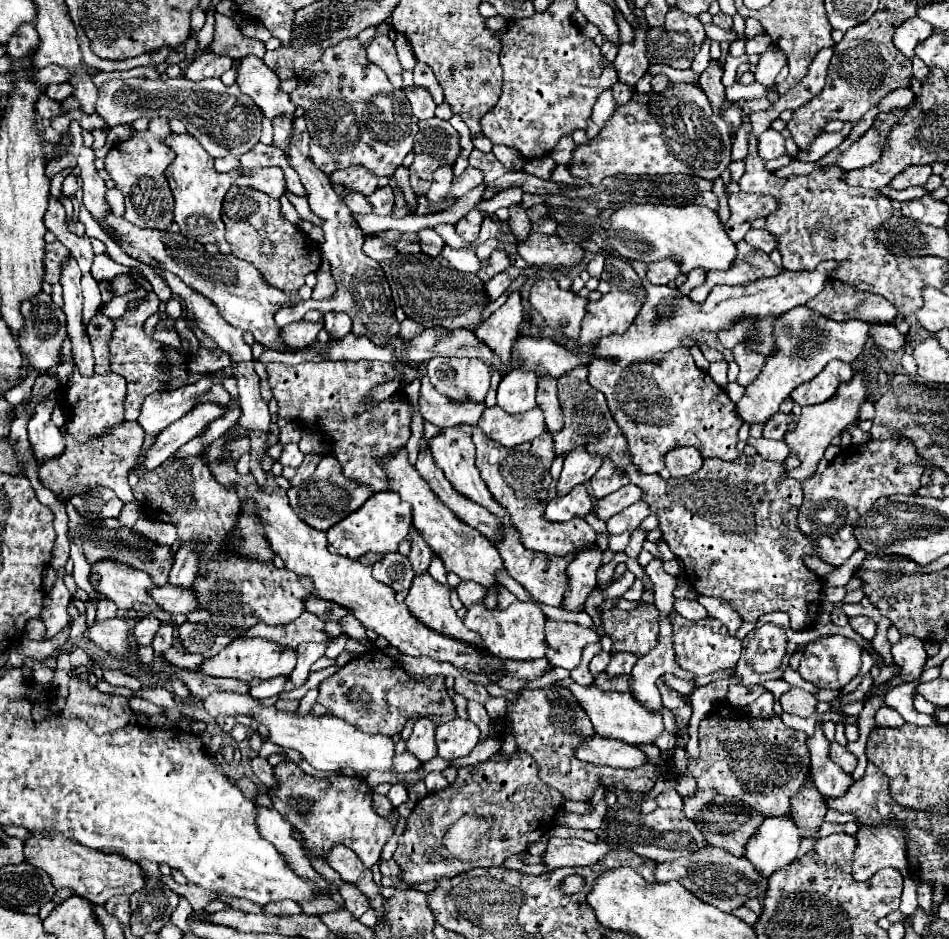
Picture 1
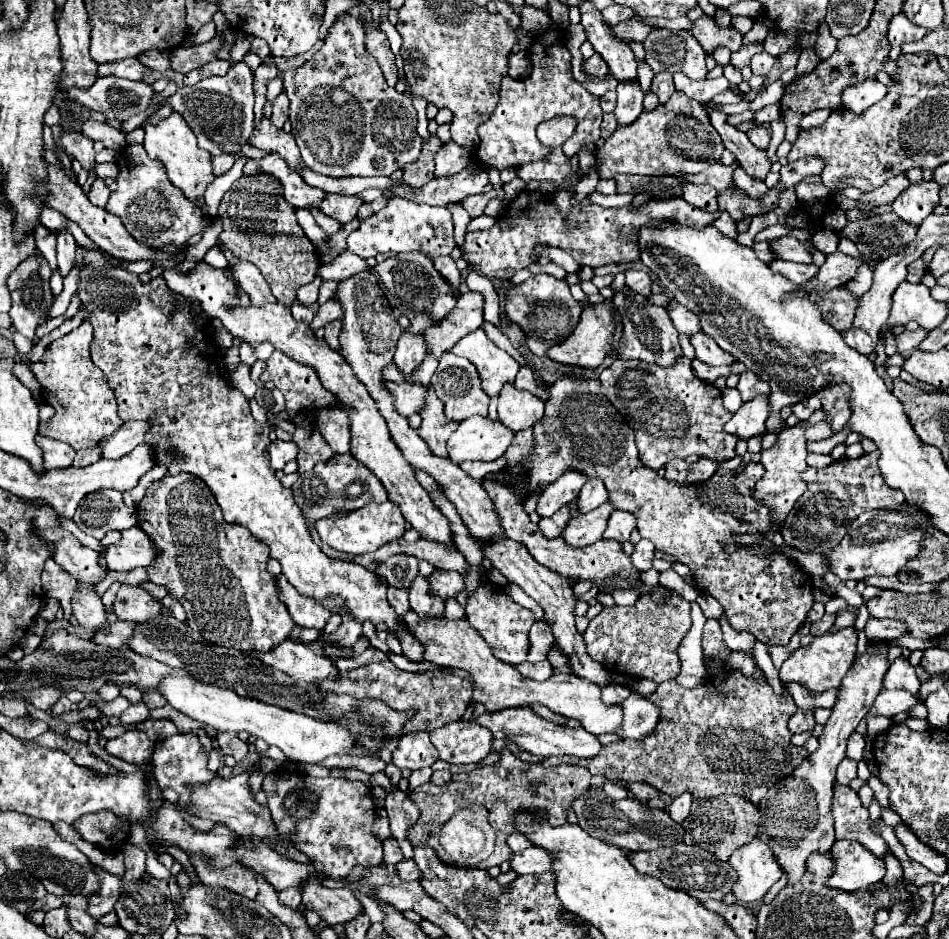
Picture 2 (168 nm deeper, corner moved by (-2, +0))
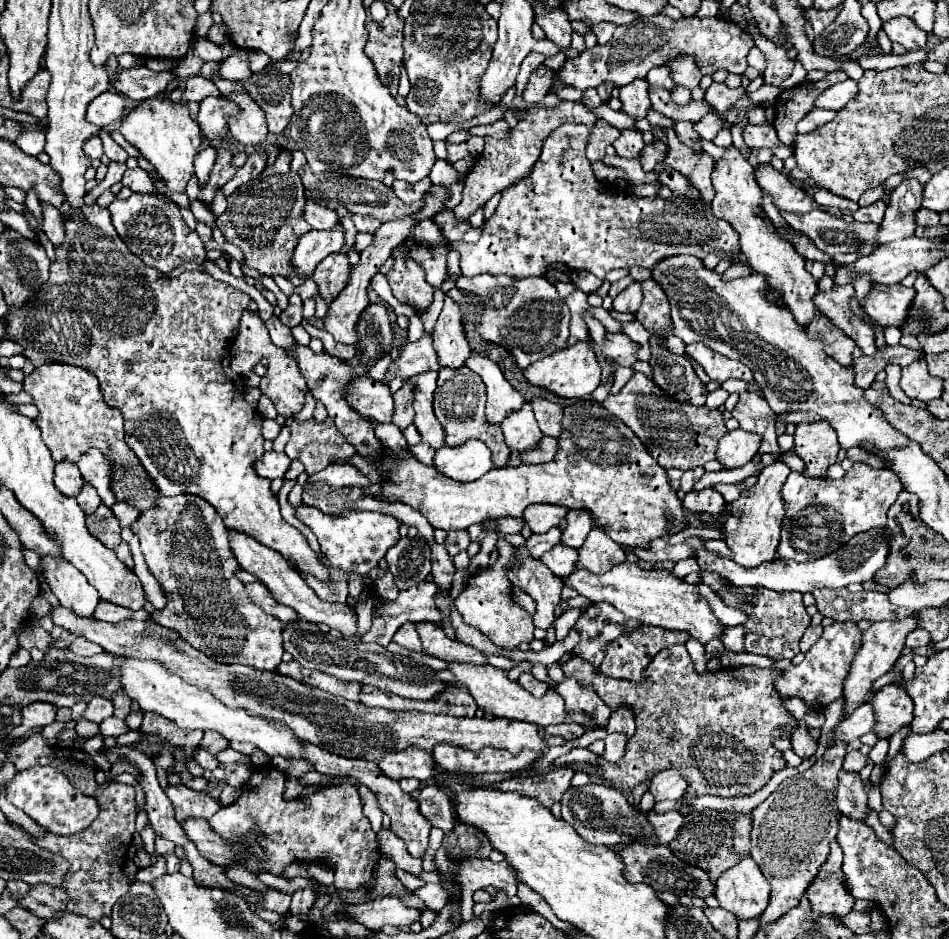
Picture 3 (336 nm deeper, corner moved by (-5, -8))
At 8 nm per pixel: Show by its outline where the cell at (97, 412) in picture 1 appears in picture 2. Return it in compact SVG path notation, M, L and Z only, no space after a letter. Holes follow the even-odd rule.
M82 321L80 327L56 339L38 363L30 365L30 369L38 377L38 383L42 385L46 403L56 409L56 415L50 421L40 423L38 433L64 441L74 449L98 447L98 443L106 435L112 435L124 423L118 417L114 391L106 383L106 375L102 375L102 371L90 359L90 341L92 327L88 321Z

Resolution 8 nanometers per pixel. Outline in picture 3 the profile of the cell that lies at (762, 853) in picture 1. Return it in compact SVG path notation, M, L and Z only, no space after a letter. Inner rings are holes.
M743 857L715 883L715 899L737 919L759 917L769 903L769 883L751 857Z

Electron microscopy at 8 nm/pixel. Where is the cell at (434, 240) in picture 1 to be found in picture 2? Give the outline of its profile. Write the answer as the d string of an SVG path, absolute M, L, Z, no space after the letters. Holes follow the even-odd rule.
M444 255L444 257L438 257L434 259L434 267L440 271L440 275L452 285L452 291L456 293L458 291L458 285L460 285L460 271L452 259L452 255Z

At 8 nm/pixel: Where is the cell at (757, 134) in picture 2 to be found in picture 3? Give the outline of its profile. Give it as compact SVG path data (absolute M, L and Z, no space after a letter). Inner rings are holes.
M747 123L743 127L743 141L751 147L751 149L763 149L763 147L769 147L781 161L785 161L793 149L791 147L785 147L779 139L777 139L777 133L773 131L773 125L771 123L761 123L761 125L751 125Z

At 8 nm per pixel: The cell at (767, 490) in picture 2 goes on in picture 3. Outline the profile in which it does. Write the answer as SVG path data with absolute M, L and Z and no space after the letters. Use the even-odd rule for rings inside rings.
M775 461L773 465L765 467L757 475L757 483L753 487L743 489L739 499L725 505L725 509L729 509L725 517L725 533L727 533L725 543L733 553L731 561L743 567L757 567L777 557L779 531L785 519L785 505L781 501L781 485L785 483L789 473L791 469L783 461Z

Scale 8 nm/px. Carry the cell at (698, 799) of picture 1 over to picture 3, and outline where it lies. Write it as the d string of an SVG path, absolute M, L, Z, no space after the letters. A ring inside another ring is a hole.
M649 811L647 813L647 819L649 823L653 823L653 829L655 829L655 839L645 843L645 845L667 845L669 841L675 839L677 835L677 829L681 827L683 823L683 817L677 813L677 811L669 811L669 813L657 813L657 811Z

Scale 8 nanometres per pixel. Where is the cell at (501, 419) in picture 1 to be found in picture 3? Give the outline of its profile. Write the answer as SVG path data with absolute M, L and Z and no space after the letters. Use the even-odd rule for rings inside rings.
M469 439L461 447L441 447L435 451L433 467L455 481L469 483L493 469L491 451L479 439Z

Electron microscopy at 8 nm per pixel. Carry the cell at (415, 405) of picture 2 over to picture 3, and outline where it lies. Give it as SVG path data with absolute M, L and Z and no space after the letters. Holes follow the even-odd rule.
M367 373L359 375L349 391L345 391L349 407L359 411L365 417L371 417L379 423L391 423L393 417L393 395L387 385L371 379Z

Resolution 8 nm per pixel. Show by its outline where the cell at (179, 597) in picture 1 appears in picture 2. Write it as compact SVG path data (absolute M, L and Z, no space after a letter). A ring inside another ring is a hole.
M122 585L114 601L114 613L124 621L142 623L162 613L162 601L154 599L146 589Z

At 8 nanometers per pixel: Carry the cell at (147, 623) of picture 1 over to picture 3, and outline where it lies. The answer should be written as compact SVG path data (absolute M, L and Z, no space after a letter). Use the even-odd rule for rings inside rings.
M77 637L67 649L73 651L75 655L81 655L81 657L89 657L89 655L101 653L101 647L97 647L95 643L89 643L87 639L81 639L81 637Z

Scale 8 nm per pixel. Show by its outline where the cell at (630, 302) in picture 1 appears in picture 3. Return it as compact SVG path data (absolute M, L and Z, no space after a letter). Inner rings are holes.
M579 341L577 345L563 349L563 351L555 351L535 363L531 363L527 369L523 369L525 381L533 387L539 387L547 393L553 393L555 397L561 399L583 399L589 397L599 381L601 381L601 367L597 363L595 353L589 349L589 345L585 341Z

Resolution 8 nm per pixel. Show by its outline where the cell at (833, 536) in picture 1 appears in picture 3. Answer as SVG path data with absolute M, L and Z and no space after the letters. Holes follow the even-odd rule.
M853 463L853 467L837 481L807 479L801 473L791 473L781 489L785 521L781 527L777 555L781 559L813 561L837 551L837 547L845 545L857 533L885 527L887 511L901 491L903 487L897 483L897 475L893 475L893 471L873 469L865 463Z

